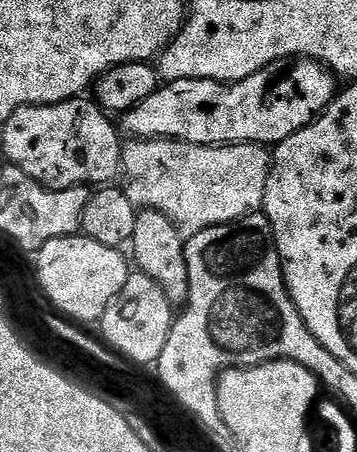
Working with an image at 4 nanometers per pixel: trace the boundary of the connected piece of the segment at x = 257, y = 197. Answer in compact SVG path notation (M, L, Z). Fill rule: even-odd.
M130 139L125 142L122 151L120 188L128 195L128 199L132 199L135 209L139 211L144 209L155 209L164 215L168 215L168 219L172 219L174 226L182 232L183 238L189 239L195 237L197 233L204 231L208 227L230 225L233 221L241 221L242 218L250 216L251 213L259 212L264 203L271 160L271 154L260 145L193 145L187 141L172 141L169 139Z

